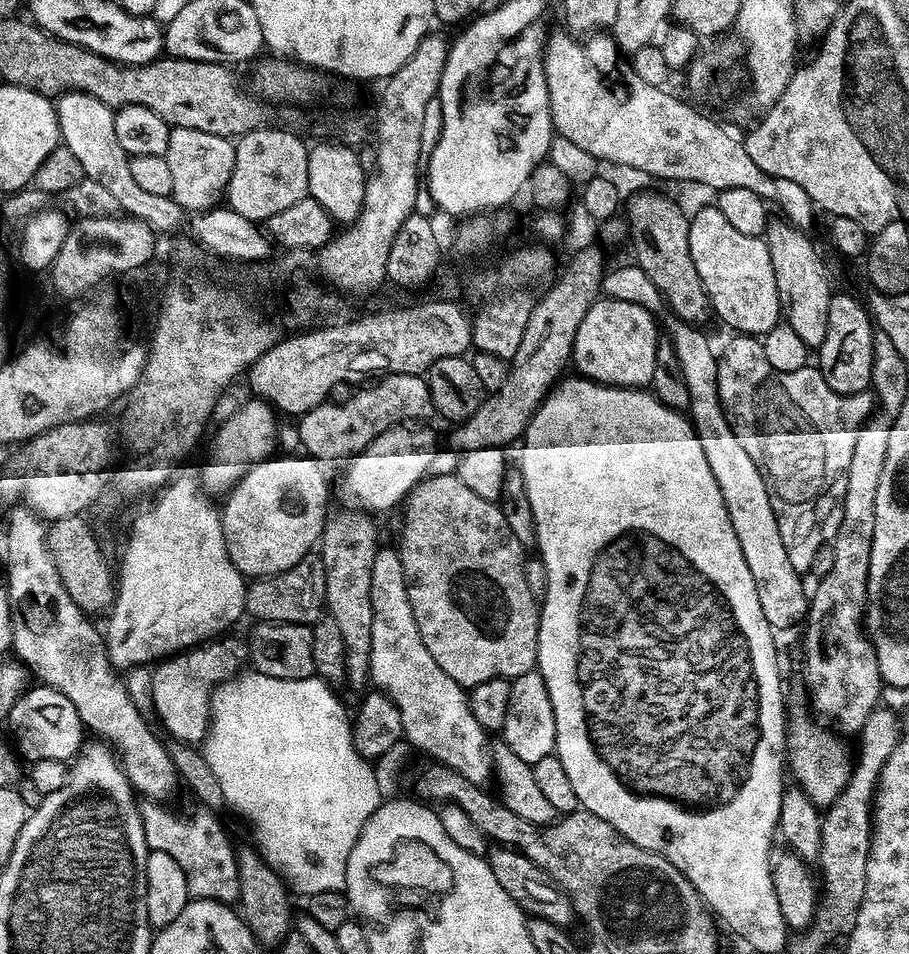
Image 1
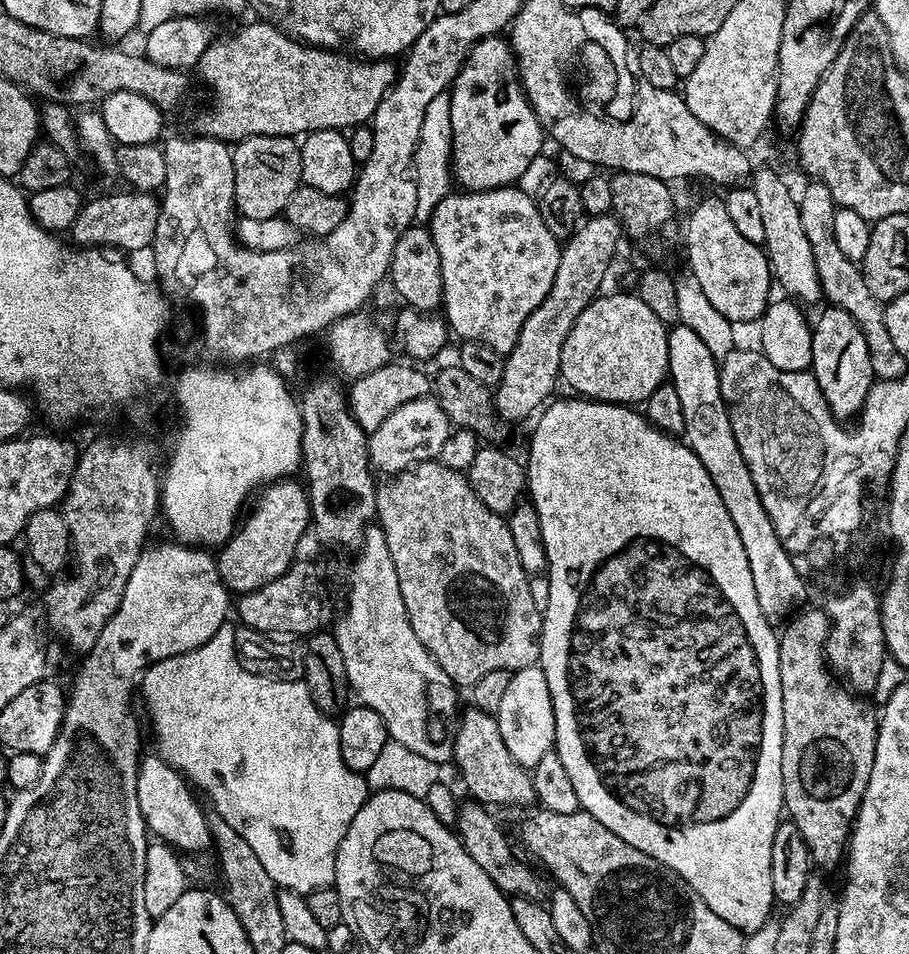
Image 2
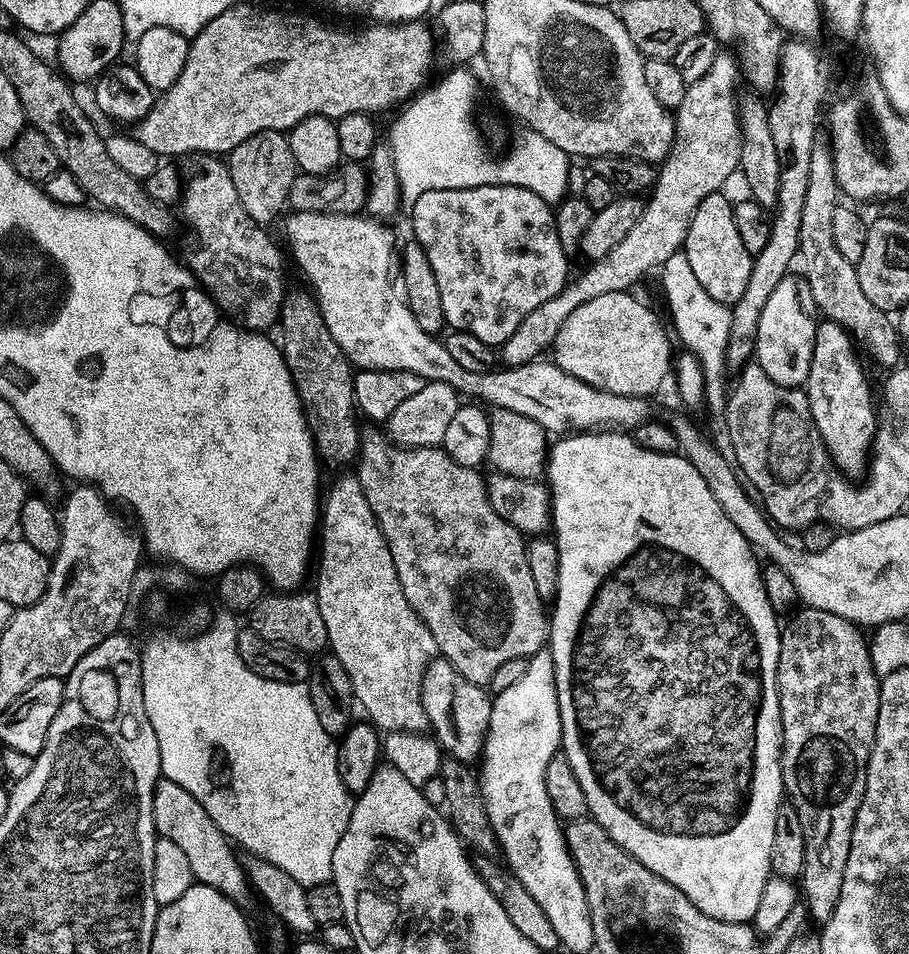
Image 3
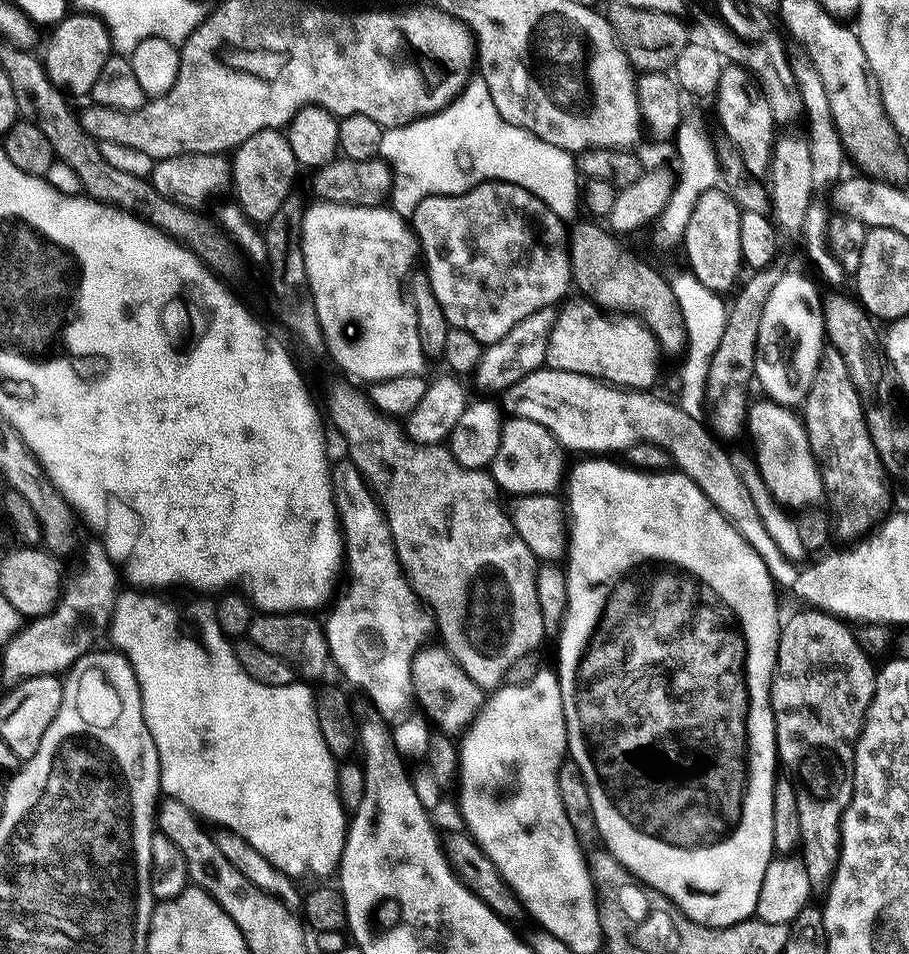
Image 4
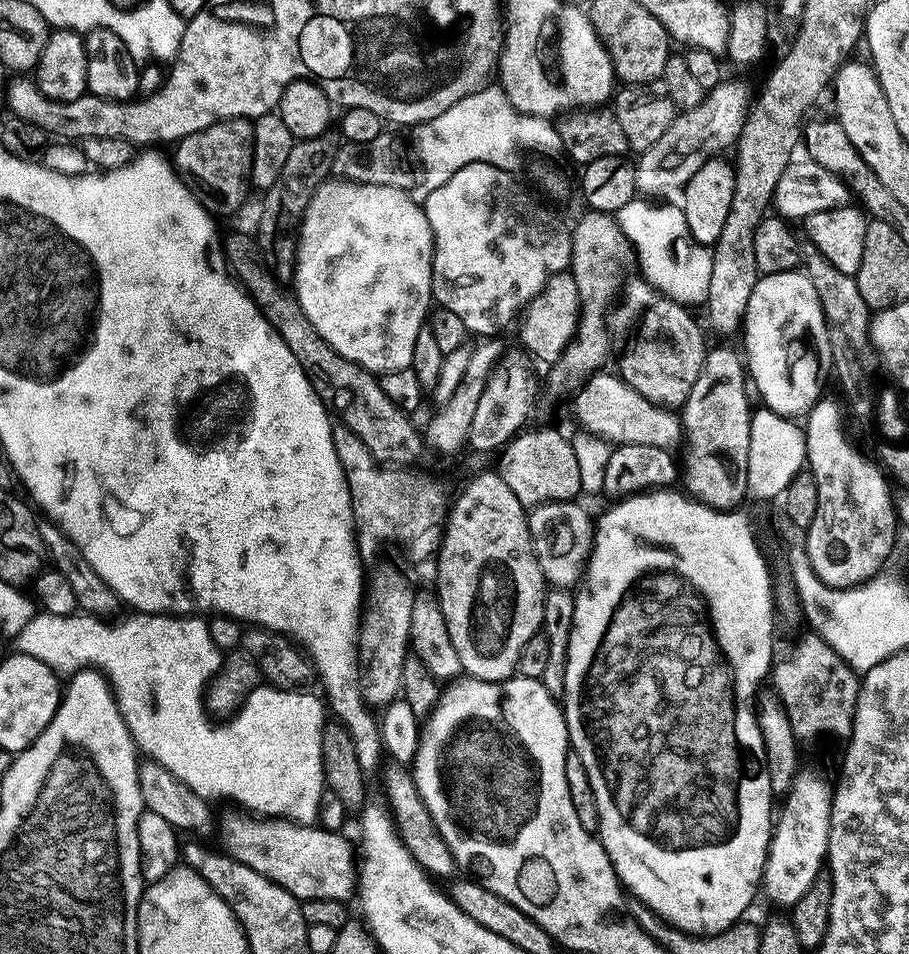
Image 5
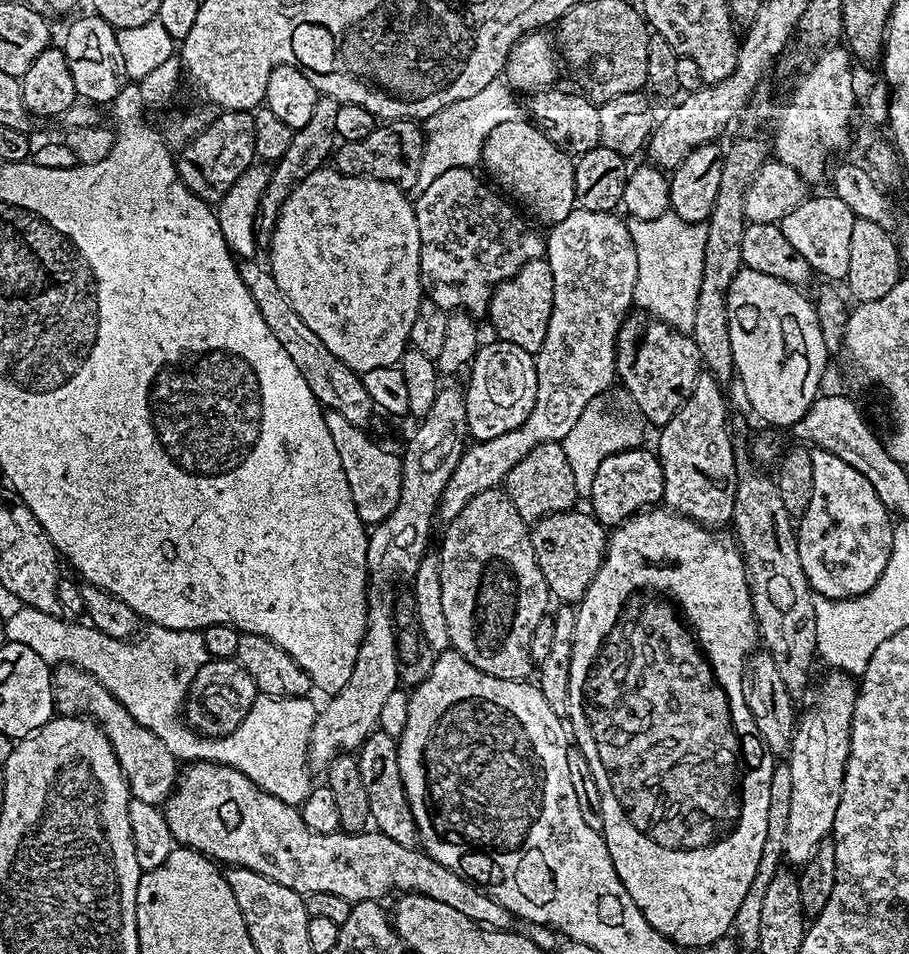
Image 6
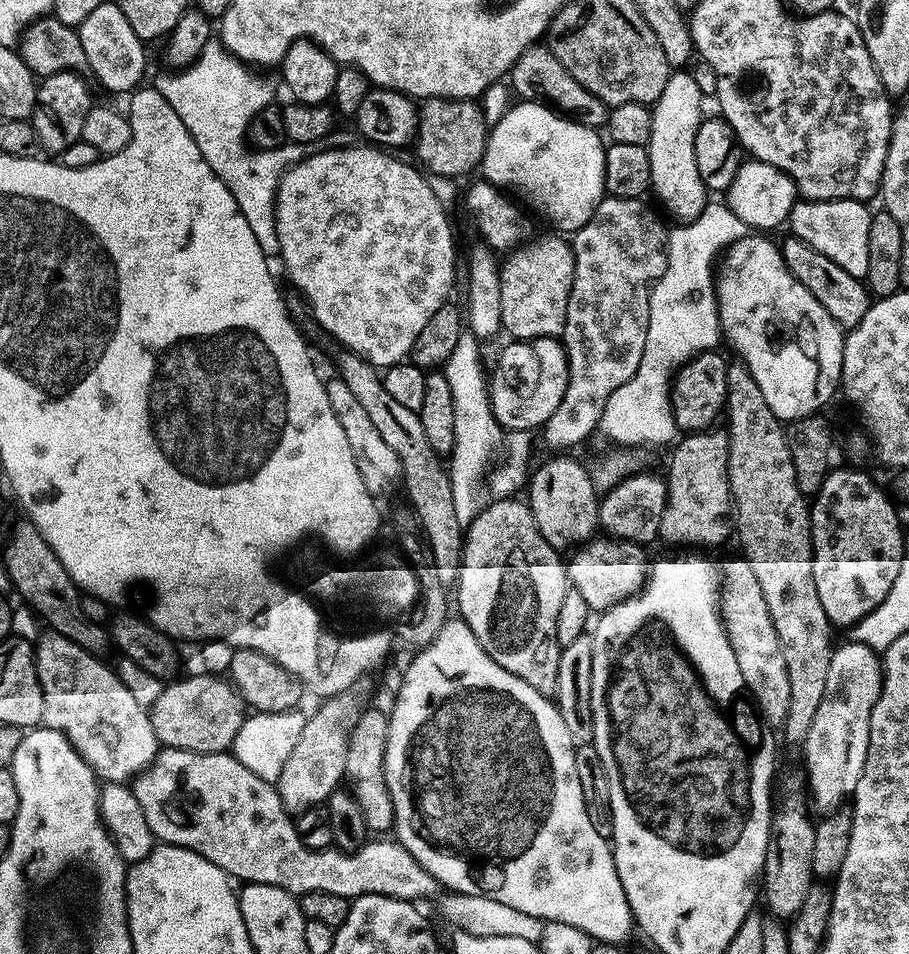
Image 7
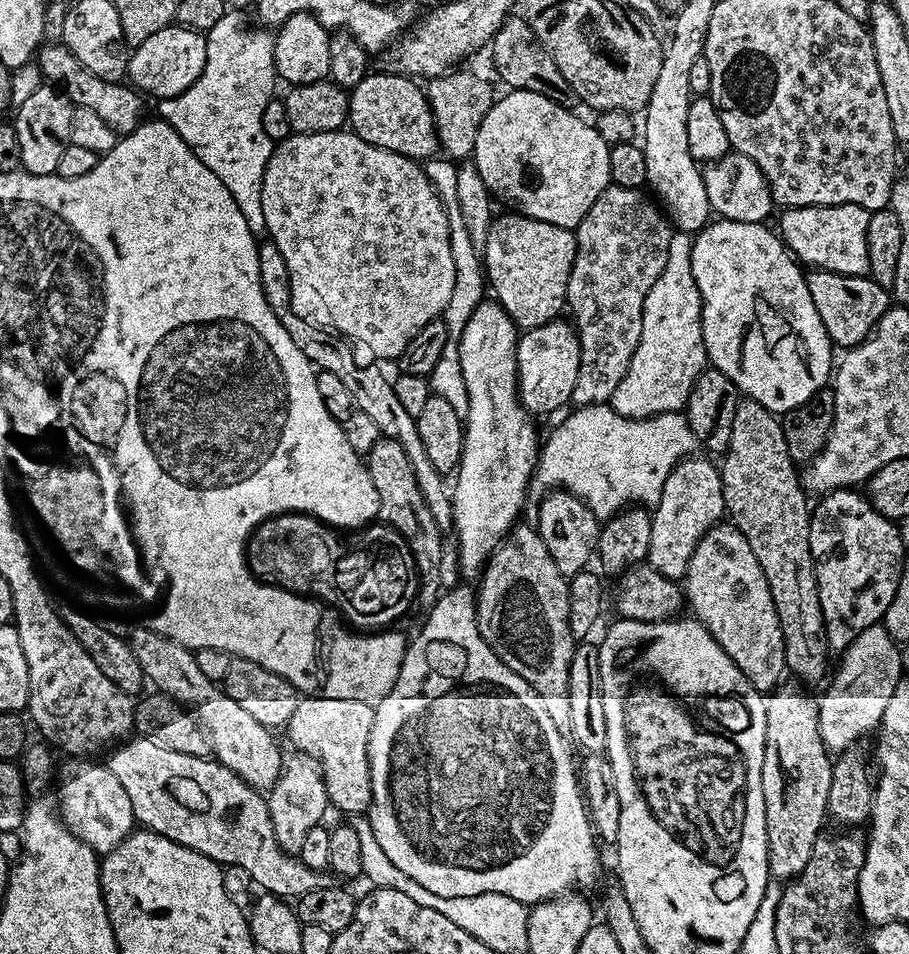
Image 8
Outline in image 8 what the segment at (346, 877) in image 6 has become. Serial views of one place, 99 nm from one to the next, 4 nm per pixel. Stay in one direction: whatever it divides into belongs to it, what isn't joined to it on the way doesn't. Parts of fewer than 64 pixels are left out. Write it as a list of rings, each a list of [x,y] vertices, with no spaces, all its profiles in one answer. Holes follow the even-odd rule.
[[[143,738],[125,739],[117,743],[107,756],[106,766],[110,774],[118,778],[122,790],[126,790],[126,795],[130,797],[135,823],[147,831],[162,834],[198,854],[209,856],[221,866],[233,864],[236,868],[244,868],[245,874],[252,876],[253,882],[261,884],[264,887],[261,889],[270,896],[299,898],[310,890],[318,890],[329,884],[329,877],[324,877],[323,871],[307,868],[295,855],[284,852],[282,846],[278,846],[278,838],[274,838],[274,822],[270,822],[267,799],[214,758],[207,755],[192,757],[190,754],[165,750],[157,743]]]

